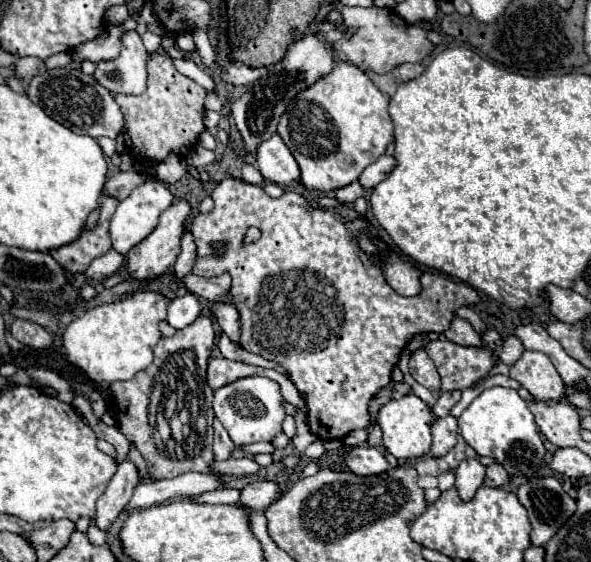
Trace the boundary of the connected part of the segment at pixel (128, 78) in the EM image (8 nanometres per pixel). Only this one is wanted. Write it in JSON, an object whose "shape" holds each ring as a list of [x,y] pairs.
{"shape":[[[136,31],[122,33],[122,51],[114,61],[98,63],[94,79],[110,93],[142,93],[146,89],[148,53]]]}

